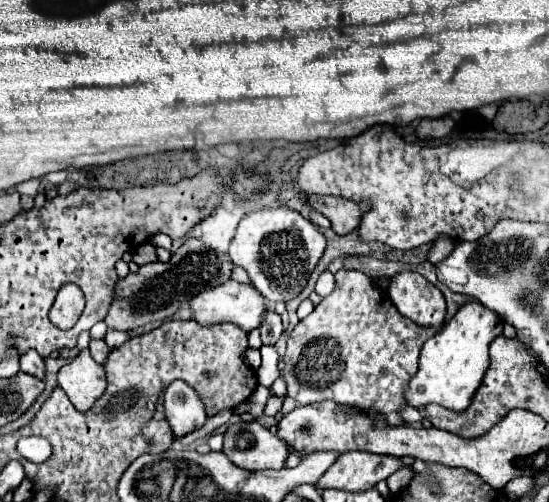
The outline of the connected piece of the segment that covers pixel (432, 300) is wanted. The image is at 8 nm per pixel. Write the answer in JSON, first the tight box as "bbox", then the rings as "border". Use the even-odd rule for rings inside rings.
{"bbox":[389,272,445,326],"border":[[[397,272],[389,280],[389,298],[397,310],[421,326],[441,326],[445,298],[441,290],[417,272]]]}

